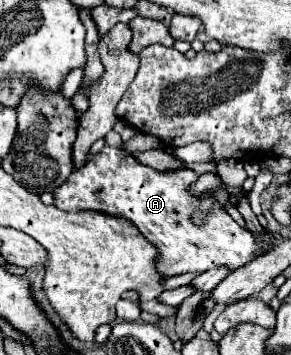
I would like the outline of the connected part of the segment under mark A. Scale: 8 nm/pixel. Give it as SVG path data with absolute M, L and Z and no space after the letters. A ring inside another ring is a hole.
M104 146L82 168L74 170L68 180L54 192L54 206L64 212L94 210L134 222L140 234L158 248L156 272L162 278L188 272L200 274L220 266L236 270L262 256L264 250L256 246L254 236L248 230L240 228L218 204L208 214L204 226L196 226L190 222L190 214L200 198L188 196L186 190L196 178L198 176L192 170L152 170L148 166L142 166L126 150Z

